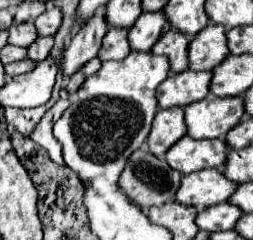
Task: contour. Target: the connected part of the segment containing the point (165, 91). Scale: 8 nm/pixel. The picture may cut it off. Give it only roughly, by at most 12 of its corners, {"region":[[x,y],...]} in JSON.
{"region":[[213,72],[171,74],[157,88],[161,108],[209,94]]}

